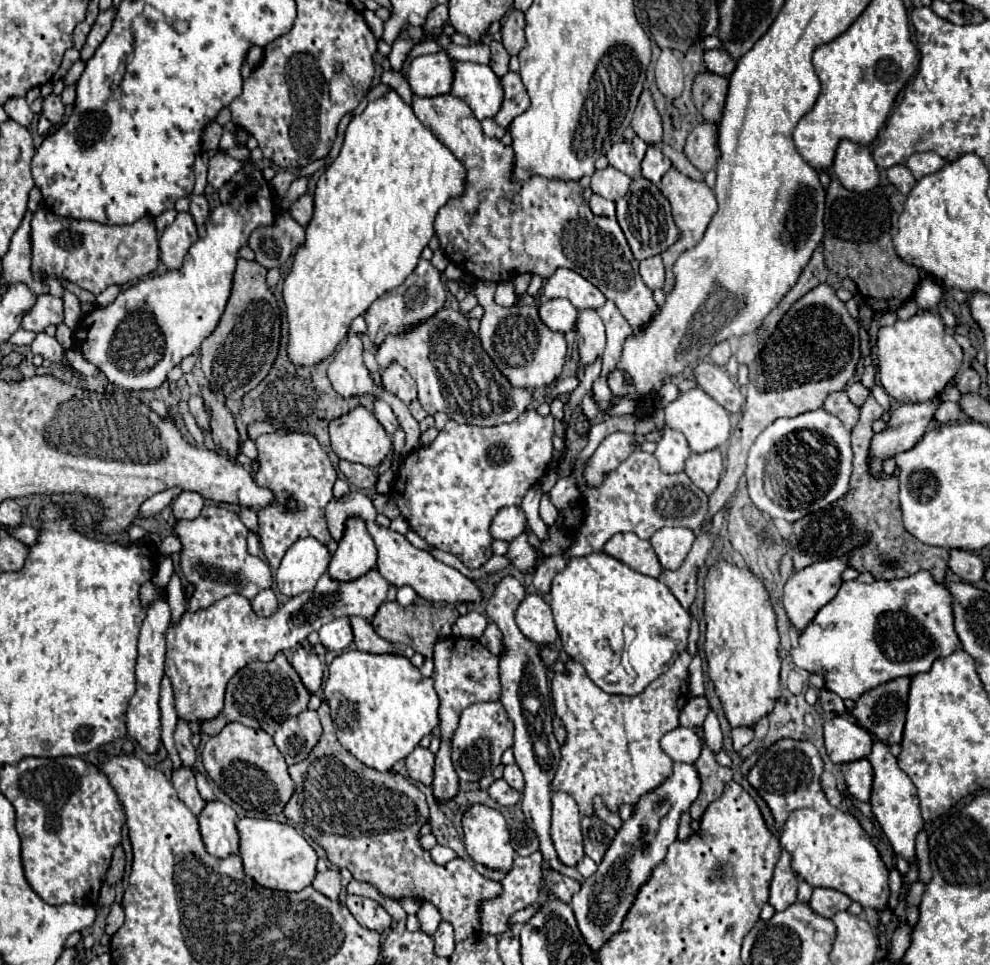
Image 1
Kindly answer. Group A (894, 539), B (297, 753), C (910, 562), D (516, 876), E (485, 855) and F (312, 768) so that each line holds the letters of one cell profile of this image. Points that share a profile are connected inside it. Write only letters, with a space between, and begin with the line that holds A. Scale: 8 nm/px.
A C
B
D
E
F

